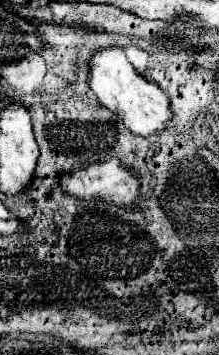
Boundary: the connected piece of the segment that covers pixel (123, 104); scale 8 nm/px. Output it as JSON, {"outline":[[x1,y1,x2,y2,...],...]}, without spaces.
{"outline":[[117,45,103,47,93,53,93,57,89,61,87,83,89,83,91,91,95,93,95,97,107,109,111,109,115,115,119,115,119,119,135,135,149,137,149,135,161,131,165,127,165,123,171,119,167,95,161,91,161,87,155,81,151,81,135,71,135,67,127,61,125,51]]}

